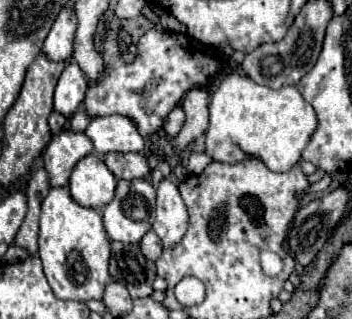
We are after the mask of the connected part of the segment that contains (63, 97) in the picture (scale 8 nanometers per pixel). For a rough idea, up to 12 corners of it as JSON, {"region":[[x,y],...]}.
{"region":[[67,63],[55,87],[55,111],[71,117],[83,103],[87,77]]}

